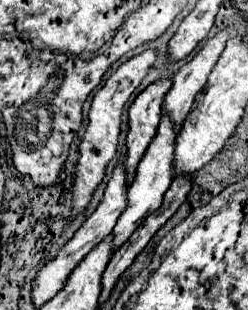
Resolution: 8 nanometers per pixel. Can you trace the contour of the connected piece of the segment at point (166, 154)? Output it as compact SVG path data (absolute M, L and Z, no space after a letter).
M161 117L161 125L157 129L157 135L153 137L151 145L147 147L143 159L137 165L137 175L133 185L127 191L127 207L123 209L121 217L117 219L111 235L111 253L115 253L131 235L133 231L143 223L143 217L151 215L155 209L159 209L161 201L163 201L163 193L169 189L173 177L171 177L171 151L175 147L175 133L171 133L171 123L167 121L167 117Z

